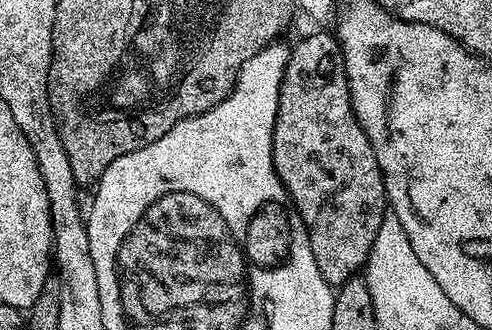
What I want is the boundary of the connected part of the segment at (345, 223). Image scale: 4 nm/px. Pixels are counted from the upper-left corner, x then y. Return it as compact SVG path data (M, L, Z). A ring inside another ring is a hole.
M318 29L315 32L302 38L296 45L294 43L288 52L288 64L282 77L280 96L278 97L278 113L276 114L274 133L272 134L272 160L274 161L274 169L286 189L286 193L291 197L292 204L295 205L296 212L302 217L304 228L308 231L310 249L314 249L314 261L318 261L318 273L322 273L322 277L326 277L326 281L332 288L339 289L346 280L353 278L359 272L356 271L359 267L361 270L367 264L374 245L374 239L378 237L378 229L382 225L386 210L384 174L380 171L378 157L374 153L374 149L370 145L370 141L366 137L366 133L352 108L352 98L348 92L348 78L344 68L344 55L340 52L340 42L327 30Z

